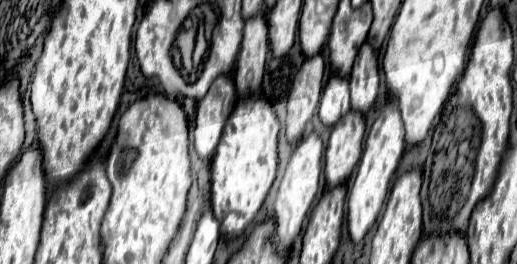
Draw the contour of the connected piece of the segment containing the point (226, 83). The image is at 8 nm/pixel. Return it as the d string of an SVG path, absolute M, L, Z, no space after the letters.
M217 76L209 92L197 104L197 126L195 126L195 150L201 158L211 160L221 138L225 120L229 118L237 102L237 92L231 76Z

